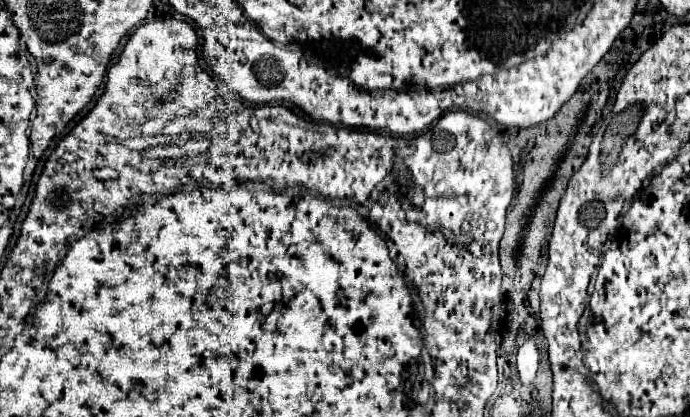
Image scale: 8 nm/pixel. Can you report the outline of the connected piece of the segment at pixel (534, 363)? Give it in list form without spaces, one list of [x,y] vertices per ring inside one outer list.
[[[526,341],[518,349],[516,359],[518,359],[518,373],[520,373],[522,385],[532,385],[538,369],[538,347],[534,345],[534,341]]]

